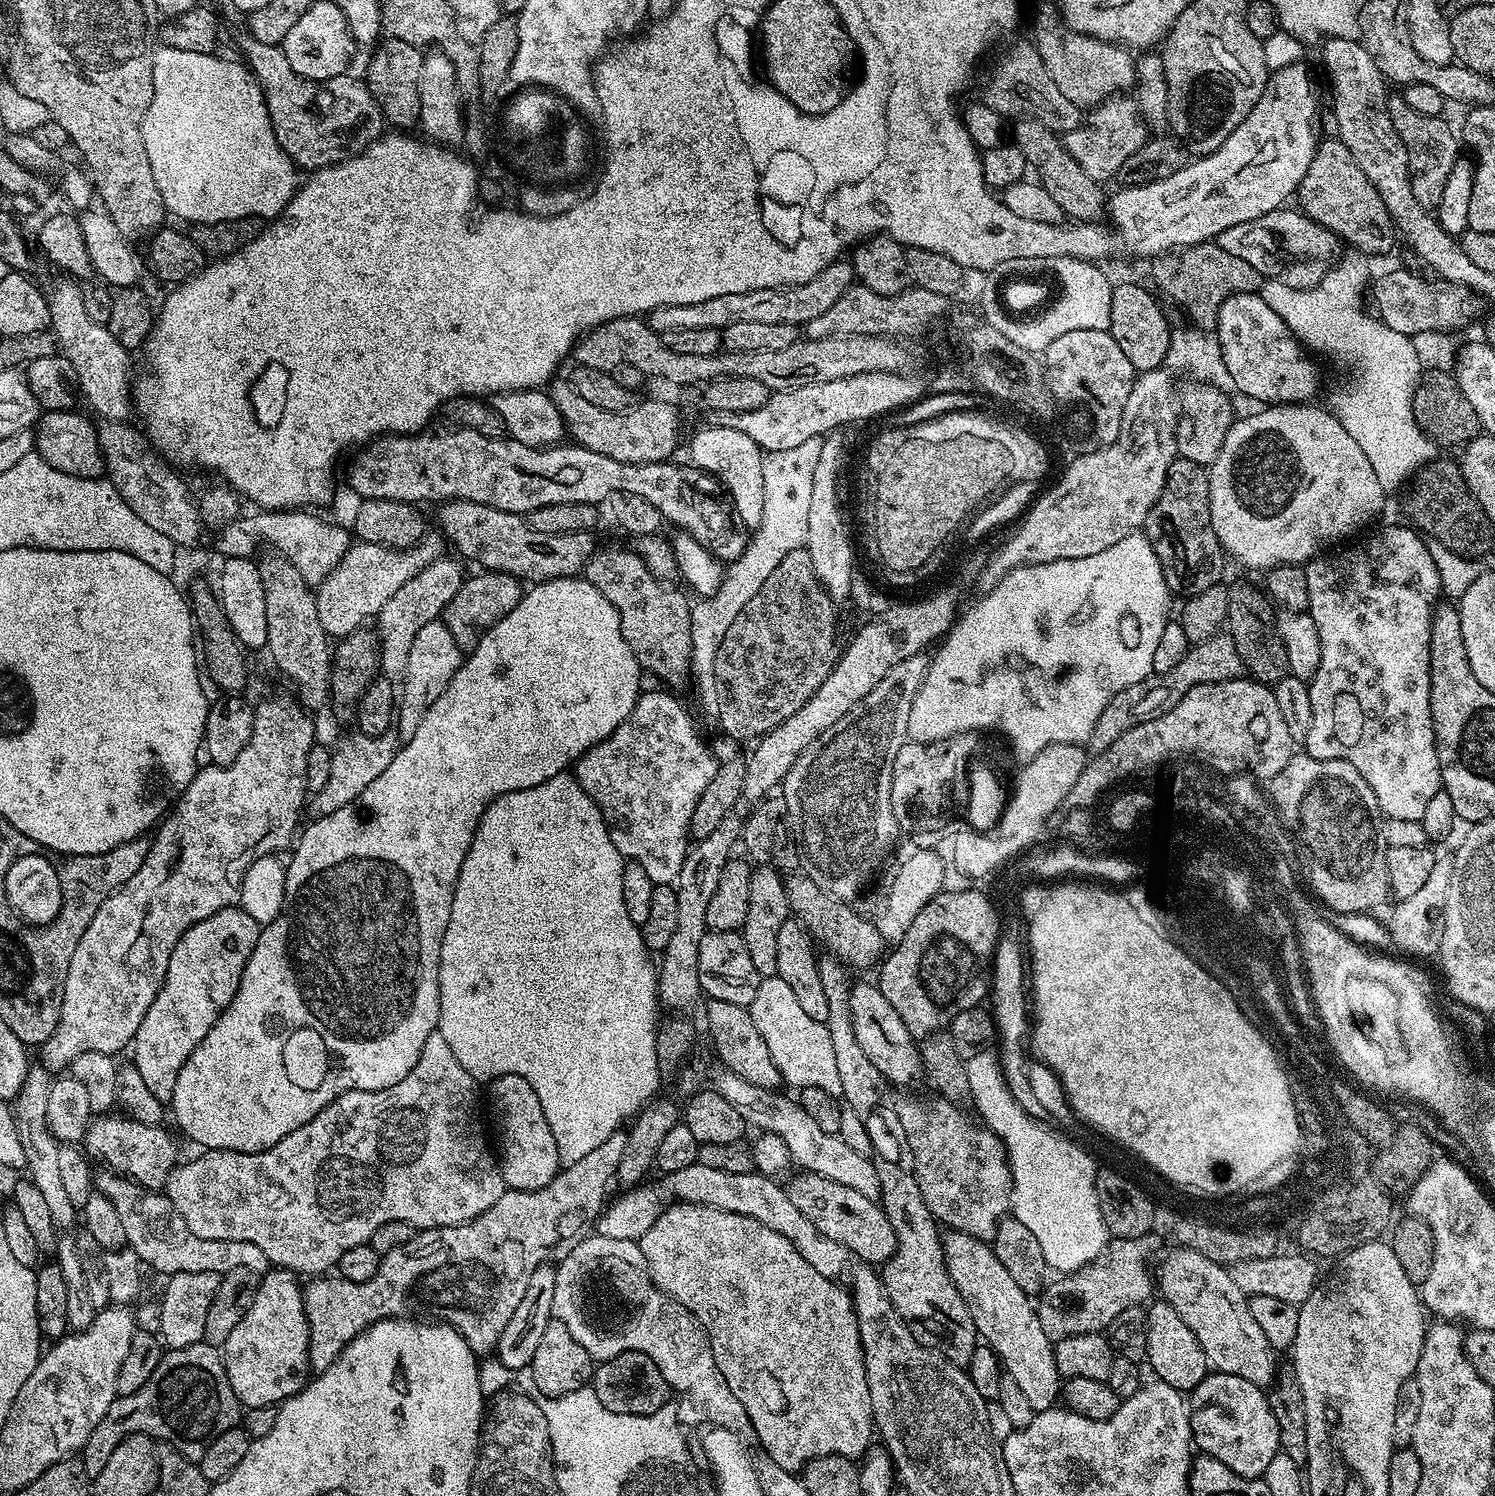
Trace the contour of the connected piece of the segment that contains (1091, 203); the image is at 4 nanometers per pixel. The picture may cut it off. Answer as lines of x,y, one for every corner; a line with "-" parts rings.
1031,118
1019,119
1015,124
1014,136
1012,136
1013,143
1016,143
1023,156
1026,158
1031,169
1037,170
1037,181
1043,186
1046,192
1057,203
1058,207
1062,209
1065,217
1078,222
1094,222
1103,217
1106,210
1106,192
1102,190
1103,185
1086,174
1082,166
1079,166
1075,156
1070,155
1066,150
1063,139
1055,132
1049,130
1048,127
1042,126
1041,123

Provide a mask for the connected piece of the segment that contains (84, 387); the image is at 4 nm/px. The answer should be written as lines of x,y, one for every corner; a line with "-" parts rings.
62,278
53,286
52,292
47,295
50,304
50,314
52,322
51,331
55,332
58,341
59,351
70,362
70,366
74,366
74,370
80,379
80,391
83,399
92,403
92,408
99,415
98,417
105,420
127,421
128,408
130,412
130,401
133,399
134,392
130,385
133,383
132,364
128,361
130,356
129,349
122,347
118,342
118,338
114,338
114,334
110,334
110,330
103,323
100,324
94,317
88,313
88,308
84,305
84,292
79,288
77,281
72,278

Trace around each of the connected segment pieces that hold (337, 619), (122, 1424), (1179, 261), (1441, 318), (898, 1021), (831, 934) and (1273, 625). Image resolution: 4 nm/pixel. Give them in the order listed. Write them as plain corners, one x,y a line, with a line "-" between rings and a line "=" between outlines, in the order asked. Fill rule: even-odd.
425,535
412,548
353,543
338,562
338,566
315,589
318,622
322,622
324,633
330,638
343,638
367,625
364,623
368,616
379,617
382,606
386,606
386,602
394,598
394,594
398,594
398,590
402,590
402,586
406,586
406,582
410,582
414,574
445,555
445,541
439,535
436,536
=
203,1342
174,1348
161,1355
158,1370
150,1374
146,1386
134,1390
134,1394
117,1396
102,1414
102,1422
90,1430
90,1438
86,1438
82,1449
84,1472
90,1478
102,1474
102,1466
110,1462
118,1442
139,1432
149,1433
153,1440
174,1446
186,1458
198,1462
218,1434
226,1434
241,1420
242,1405
234,1390
230,1390
221,1349
=
1215,242
1191,244
1189,248
1179,251
1165,252
1151,261
1152,276
1156,284
1176,304
1184,307
1189,316
1191,327
1203,332
1212,332
1216,327
1218,310
1226,298
1235,292
1259,293
1262,277
1250,262
1242,262
1242,258
1234,258
1234,254
1222,250
=
1402,268
1375,277
1368,292
1375,315
1390,329
1410,337
1428,331
1452,332
1452,329
1462,327
1474,310
1473,293
1464,285
1431,279
1427,281
=
853,983
850,994
850,1014
854,1022
854,1034
858,1037
866,1058
878,1066
889,1085
912,1084
922,1074
920,1049
917,1041
906,1030
906,1022
898,1015
898,1010
886,1002
886,994
875,984
=
806,874
799,875
785,879
789,911
807,929
813,939
822,946
824,944
833,957
852,968
854,966
866,968
876,958
878,960
886,948
886,941
879,925
838,898
829,896
825,900
825,891
822,891
=
1231,584
1228,589
1228,619
1226,621
1227,635
1232,637
1234,646
1242,658
1245,669
1251,679
1262,684
1275,686
1282,678
1290,675
1286,662
1286,646
1280,637
1277,621
1272,620
1273,605
1269,597
1259,587
1252,584

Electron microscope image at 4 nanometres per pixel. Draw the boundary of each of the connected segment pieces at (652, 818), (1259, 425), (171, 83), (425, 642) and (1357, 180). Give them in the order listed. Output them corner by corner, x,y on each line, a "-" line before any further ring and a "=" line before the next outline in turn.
644,690
641,691
640,697
636,700
634,710
626,718
626,722
622,722
622,726
618,726
618,730
614,730
614,734
610,734
610,738
598,742
586,755
576,761
574,775
576,781
586,790
586,794
590,794
592,801
600,807
600,813
604,815
605,820
610,825
614,846
619,850
625,861
642,866
642,870
646,870
650,882
654,885
675,885
676,880
680,877
682,862
688,856
688,849
690,847
688,827
690,826
690,818
694,814
694,806
698,806
698,798
702,798
702,790
706,790
706,786
710,786
710,778
714,778
717,763
718,756
715,756
704,745
704,740
700,737
700,732
696,729
696,724
692,721
690,713
668,692
648,692
648,690
=
1312,402
1273,404
1261,407
1259,409
1261,412
1252,412
1249,416
1242,417
1241,420
1240,417
1233,419
1230,430
1226,434
1226,442
1222,442
1222,450
1218,450
1214,462
1208,468
1212,529
1225,553
1231,559
1233,556
1238,563
1245,564
1248,568
1267,570
1283,564
1307,565
1309,560
1321,555
1325,550
1339,545
1341,542
1355,537
1361,530
1367,529
1369,527
1367,524
1384,508
1386,490
1382,486
1382,482
1378,482
1378,474
1374,474
1374,466
1370,466
1370,458
1366,458
1366,454
1362,454
1362,446
1358,446
1358,442
1354,442
1354,438
1350,438
1350,434
1346,434
1342,422
1338,422
1338,418
1332,415
1327,407
1315,408
1314,405
1315,403
=
165,46
157,47
152,53
154,98
150,98
150,106
142,122
142,142
146,146
146,158
150,158
150,170
154,170
154,182
158,182
158,190
164,199
165,209
171,215
173,212
180,220
188,220
189,225
222,222
247,216
275,218
292,201
292,195
298,187
298,179
296,180
298,169
276,140
260,83
239,59
236,60
223,60
220,54
194,54
190,50
176,50
=
443,619
431,620
414,634
414,642
410,646
410,659
402,670
404,676
404,693
398,696
398,728
400,724
401,741
408,740
418,730
426,710
438,702
442,690
454,678
454,674
464,663
465,653
458,646
452,631
446,627
=
1324,138
1316,145
1310,170
1306,170
1306,178
1302,178
1298,189
1298,200
1299,196
1299,211
1335,232
1345,245
1353,244
1356,247
1353,249
1365,257
1380,256
1398,241
1397,229
1374,183
1366,178
1350,150
1338,138

